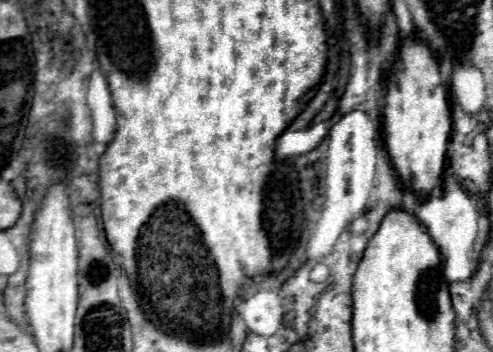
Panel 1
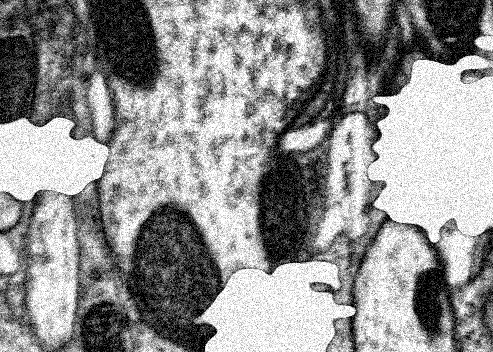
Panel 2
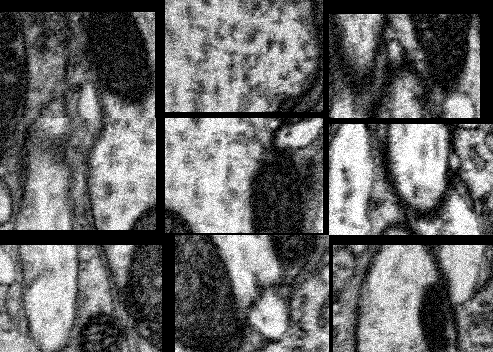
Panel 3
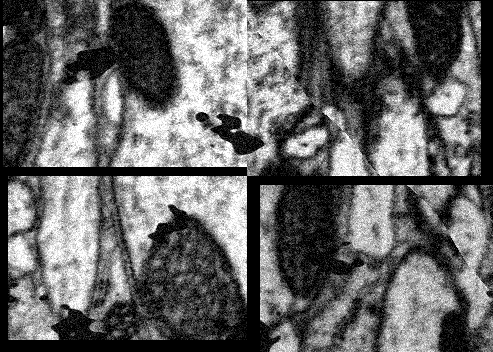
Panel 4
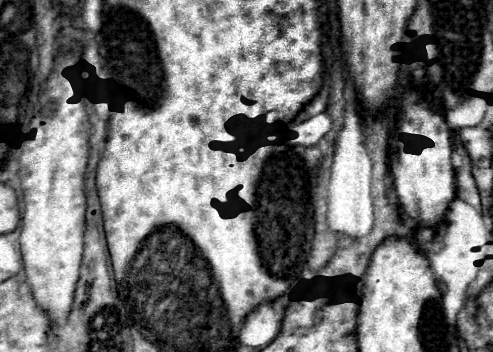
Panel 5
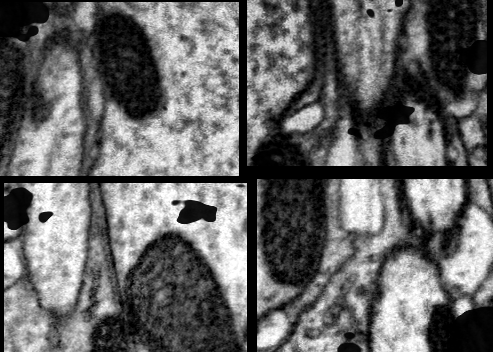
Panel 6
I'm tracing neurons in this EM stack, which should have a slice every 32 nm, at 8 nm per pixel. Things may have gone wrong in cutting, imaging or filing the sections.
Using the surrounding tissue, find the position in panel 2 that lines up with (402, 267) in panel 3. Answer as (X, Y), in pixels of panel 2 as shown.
(399, 257)

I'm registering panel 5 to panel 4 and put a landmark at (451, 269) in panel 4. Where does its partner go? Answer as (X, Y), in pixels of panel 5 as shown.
(429, 250)

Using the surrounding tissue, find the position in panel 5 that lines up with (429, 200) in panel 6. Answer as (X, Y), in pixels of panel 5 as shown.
(419, 198)

